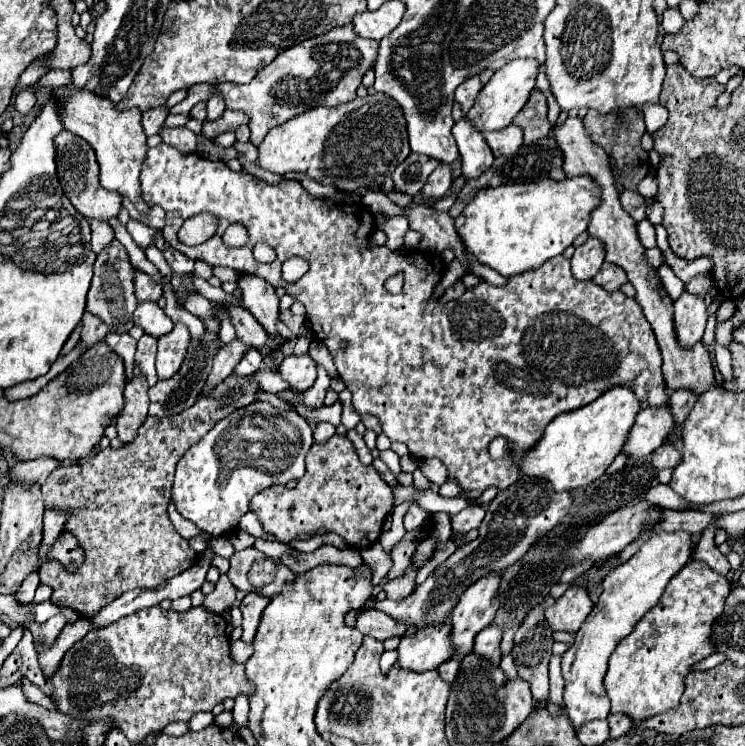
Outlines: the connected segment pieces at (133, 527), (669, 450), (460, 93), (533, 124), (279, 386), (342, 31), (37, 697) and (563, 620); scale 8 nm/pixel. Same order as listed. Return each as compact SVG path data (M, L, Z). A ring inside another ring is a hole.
M229 376L225 378L209 396L201 396L191 408L181 412L179 416L171 416L169 420L153 418L149 416L145 424L139 428L139 434L133 442L129 442L125 448L105 448L99 450L91 460L83 464L71 464L71 466L59 466L49 474L45 484L41 484L43 500L47 510L59 510L69 512L69 520L65 522L65 532L73 534L79 542L79 546L85 552L85 560L79 568L69 572L61 562L49 560L39 568L41 584L47 584L53 588L51 602L57 606L69 606L77 610L81 616L89 618L97 614L105 604L115 600L127 590L133 588L157 588L161 582L181 574L183 570L191 568L197 560L197 552L189 548L187 540L177 534L173 528L167 506L169 506L169 488L173 484L173 474L177 462L185 456L185 452L205 436L217 424L221 418L229 416L233 410L243 408L251 402L255 402L255 392L259 386L249 384L245 376Z
M665 440L653 454L651 454L651 464L653 468L675 468L681 462L679 452L673 448L669 440Z
M473 76L473 78L465 80L465 82L455 90L455 102L461 104L461 110L463 110L463 112L469 112L469 108L473 106L473 102L475 102L475 98L477 98L477 94L479 94L481 88L483 88L483 84L481 84L479 76Z
M533 90L527 104L513 118L513 124L523 130L525 144L531 144L541 136L551 134L553 126L547 120L547 98L545 98L545 94L539 90Z
M257 370L257 372L253 372L251 376L249 376L249 380L251 382L255 382L255 384L259 384L265 392L273 392L273 394L277 394L279 390L293 390L293 392L299 392L295 388L289 388L287 384L285 384L285 380L281 380L281 376L277 374L277 372L271 372L271 370ZM253 374L259 374L259 376L253 376Z
M351 24L339 26L281 52L281 56L263 68L249 84L225 82L219 90L229 110L239 110L249 116L251 142L259 144L269 128L275 128L293 116L305 114L317 106L335 108L355 100L361 78L377 60L377 46L379 42L357 36Z
M23 676L23 678L19 680L19 686L21 686L21 690L23 690L23 694L25 694L25 698L27 698L29 702L39 704L39 706L45 706L47 710L53 710L53 708L55 708L53 700L47 698L47 694L43 694L33 682L29 682L27 676Z
M569 588L553 606L545 610L545 620L551 630L563 630L575 634L593 608L593 602L585 588Z

